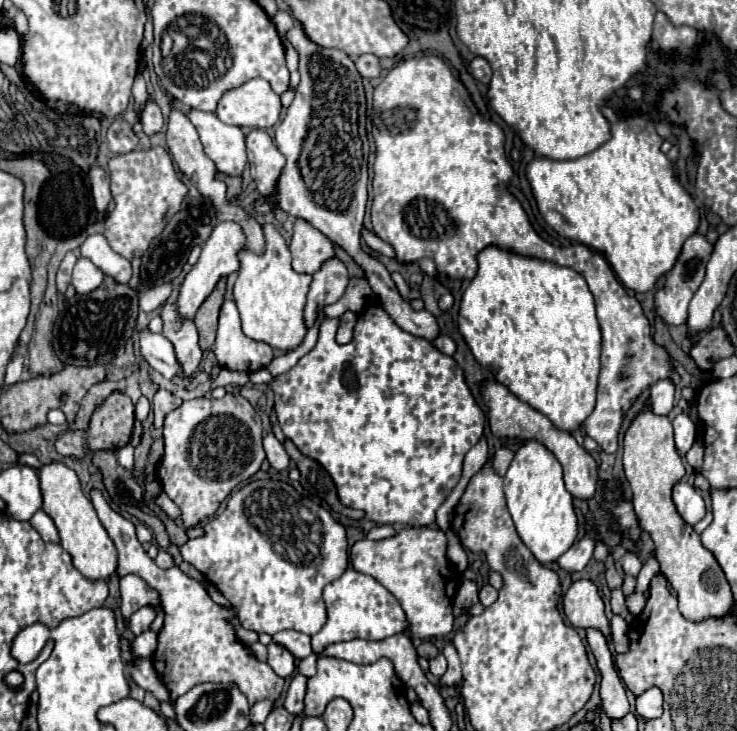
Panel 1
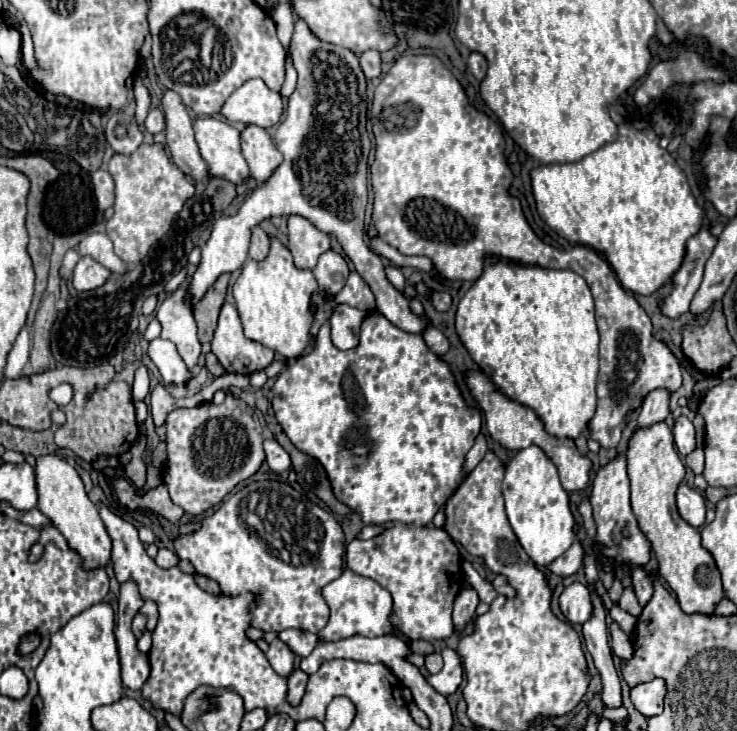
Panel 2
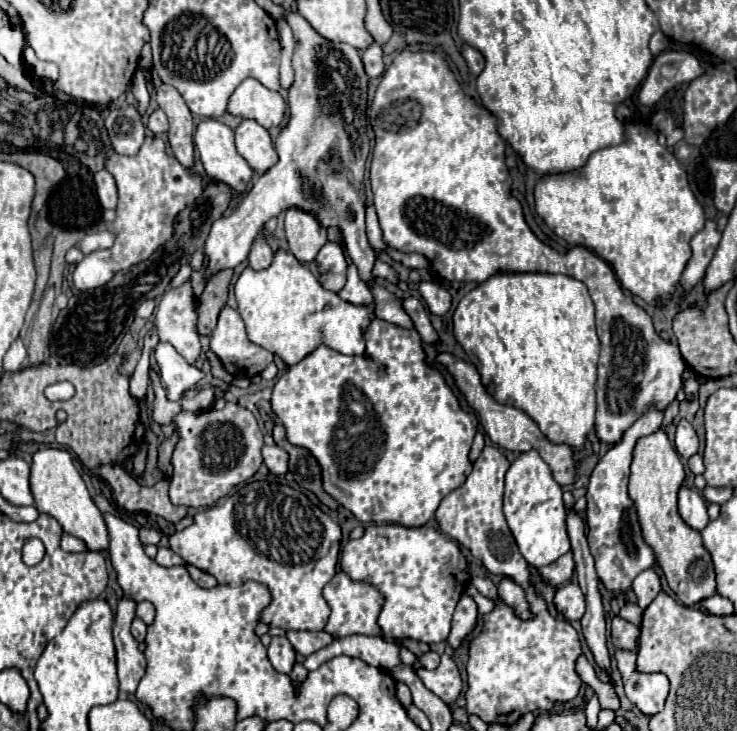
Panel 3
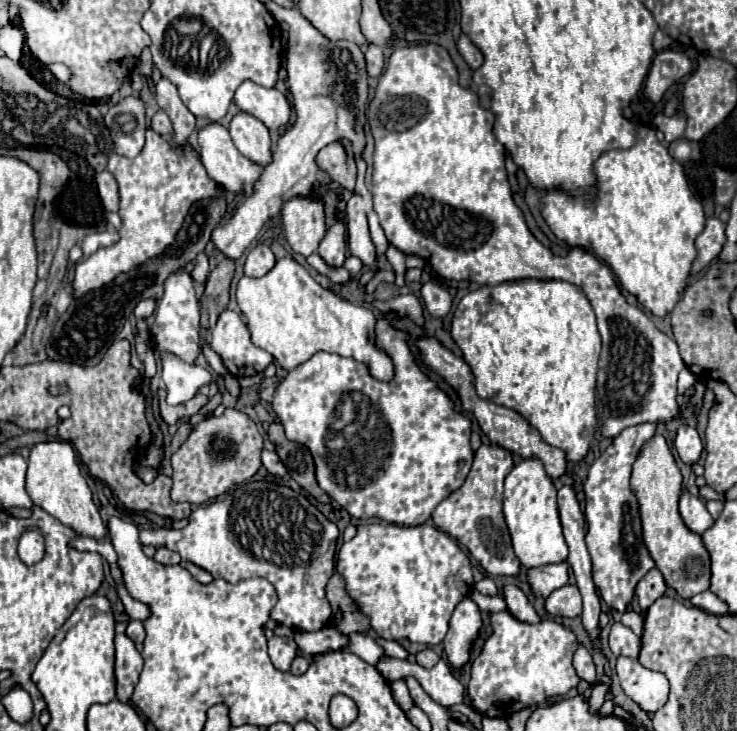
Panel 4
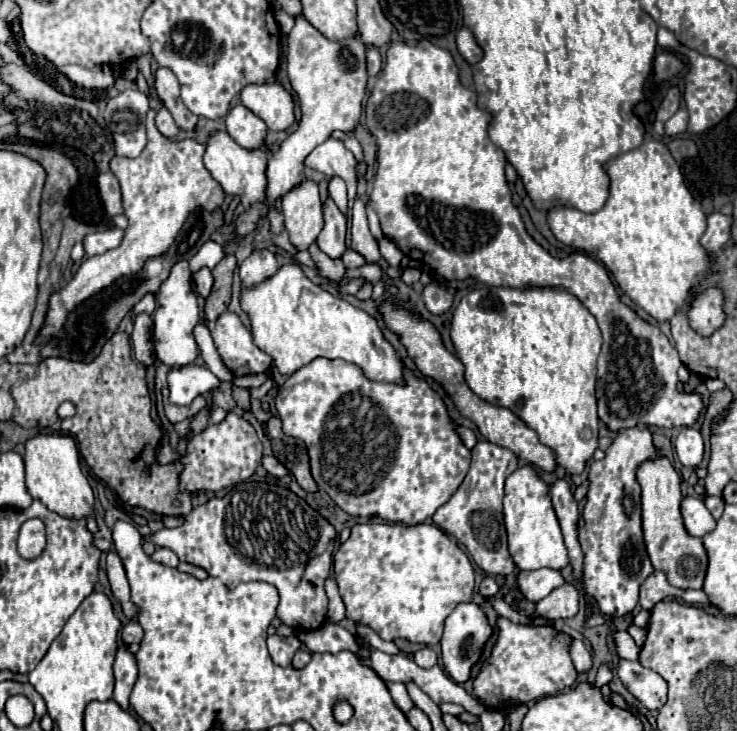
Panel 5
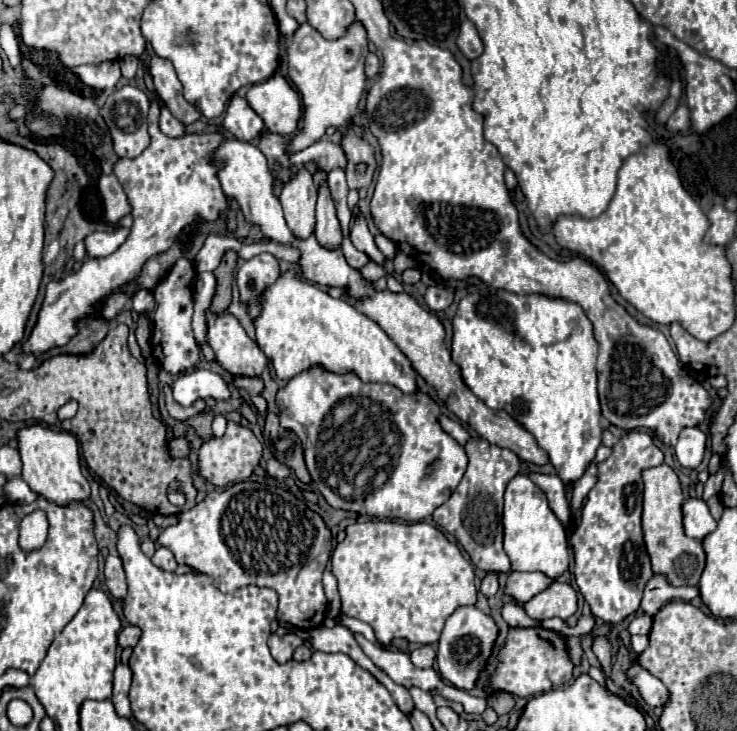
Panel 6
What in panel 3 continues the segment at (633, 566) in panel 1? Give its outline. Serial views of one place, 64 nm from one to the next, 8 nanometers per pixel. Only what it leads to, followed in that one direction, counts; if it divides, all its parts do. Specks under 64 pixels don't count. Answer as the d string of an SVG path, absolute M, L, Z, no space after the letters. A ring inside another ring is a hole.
M648 568L648 570L644 570L642 574L636 576L636 580L632 584L632 590L634 590L636 598L638 598L638 606L646 608L662 592L660 576L656 574L654 568Z

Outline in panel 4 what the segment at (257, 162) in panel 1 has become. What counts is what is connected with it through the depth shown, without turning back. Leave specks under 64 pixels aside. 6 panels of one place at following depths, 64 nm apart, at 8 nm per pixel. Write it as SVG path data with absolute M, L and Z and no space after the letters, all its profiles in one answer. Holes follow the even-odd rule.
M238 112L230 122L230 136L236 144L236 148L250 160L266 166L272 160L270 152L270 136L268 128L256 120L254 116L248 116L246 112Z

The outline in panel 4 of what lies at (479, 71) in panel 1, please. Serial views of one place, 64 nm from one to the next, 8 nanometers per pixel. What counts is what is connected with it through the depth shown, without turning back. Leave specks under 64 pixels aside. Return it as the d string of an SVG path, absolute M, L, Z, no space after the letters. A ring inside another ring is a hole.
M460 34L460 38L458 38L458 50L460 50L462 58L468 62L468 66L470 66L472 70L476 70L476 68L484 62L482 52L480 52L480 50L472 44L472 40L468 40L468 36L464 36L464 34Z

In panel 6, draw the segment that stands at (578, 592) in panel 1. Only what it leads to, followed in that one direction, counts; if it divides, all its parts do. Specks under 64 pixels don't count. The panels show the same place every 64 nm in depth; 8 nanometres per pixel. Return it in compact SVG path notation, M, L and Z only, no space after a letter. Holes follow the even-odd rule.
M552 582L544 592L524 604L524 612L540 622L554 616L566 620L576 612L576 608L576 590L562 582Z

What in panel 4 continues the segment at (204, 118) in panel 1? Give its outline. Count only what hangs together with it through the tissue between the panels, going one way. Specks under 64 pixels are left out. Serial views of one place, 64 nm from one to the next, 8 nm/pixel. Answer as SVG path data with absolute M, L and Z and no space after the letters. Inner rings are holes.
M208 124L204 130L200 130L198 142L200 142L200 158L202 158L202 164L208 172L208 176L212 180L216 180L226 192L244 192L246 198L252 196L254 184L262 174L262 166L248 160L246 156L242 156L238 152L238 148L234 146L228 130L220 124Z

